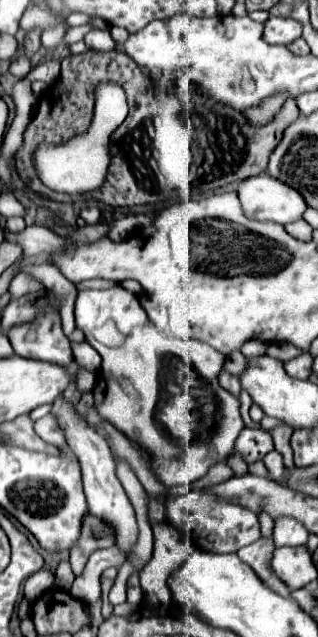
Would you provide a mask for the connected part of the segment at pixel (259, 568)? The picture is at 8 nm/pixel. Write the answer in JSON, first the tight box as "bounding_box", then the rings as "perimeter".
{"bounding_box":[238,537,290,597],"perimeter":[[[262,537],[262,539],[258,539],[256,543],[242,547],[242,549],[238,551],[238,557],[240,557],[246,565],[250,565],[250,567],[256,571],[256,575],[258,575],[266,585],[270,585],[276,593],[280,593],[282,597],[290,597],[290,589],[284,585],[284,581],[280,581],[280,577],[276,577],[276,573],[274,573],[274,569],[272,569],[272,553],[274,553],[274,549],[276,549],[274,541]]]}

